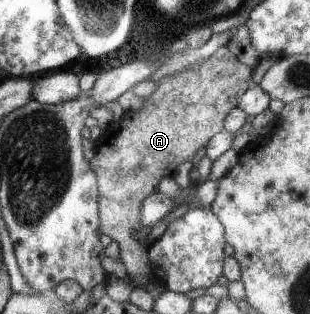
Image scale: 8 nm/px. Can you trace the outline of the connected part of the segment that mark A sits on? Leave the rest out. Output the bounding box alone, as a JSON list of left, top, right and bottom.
[92,46,252,287]

